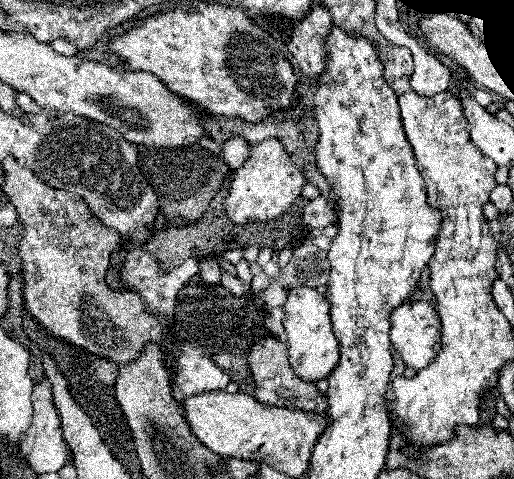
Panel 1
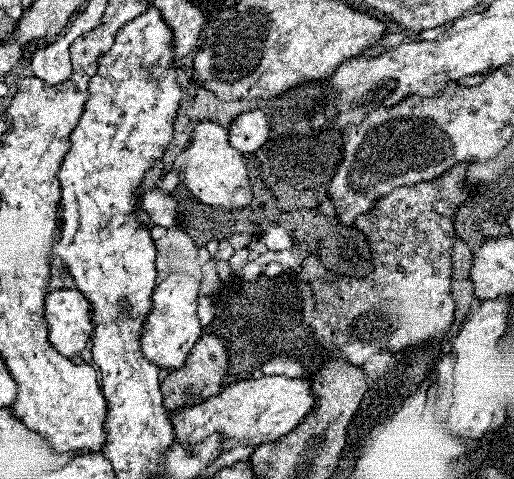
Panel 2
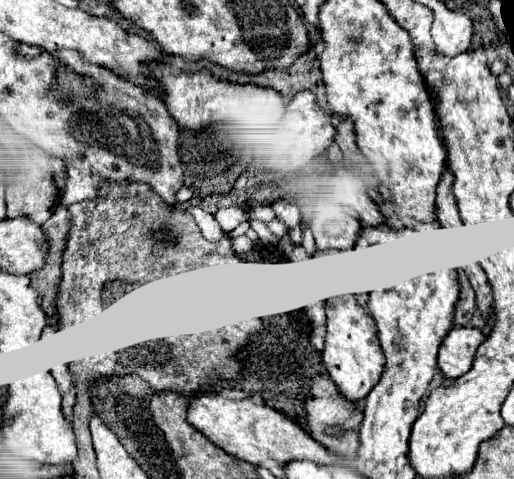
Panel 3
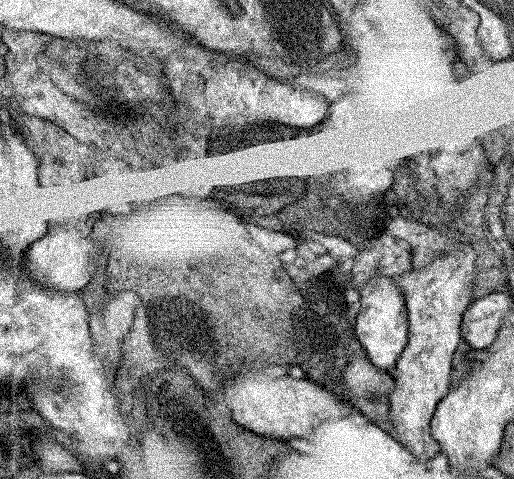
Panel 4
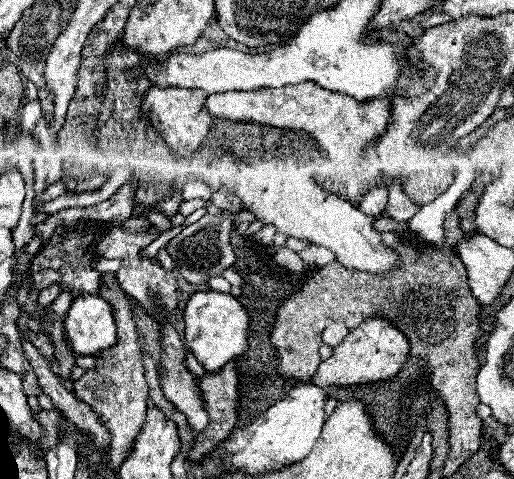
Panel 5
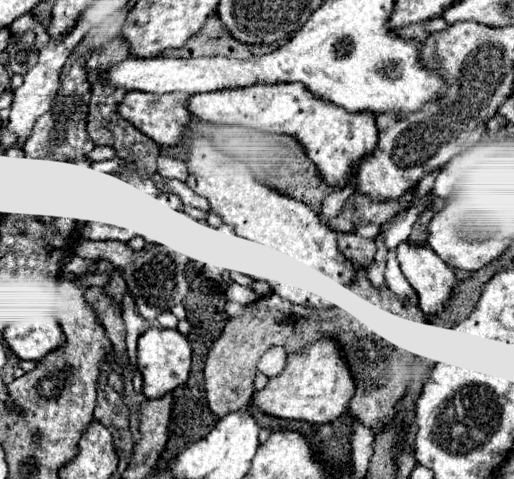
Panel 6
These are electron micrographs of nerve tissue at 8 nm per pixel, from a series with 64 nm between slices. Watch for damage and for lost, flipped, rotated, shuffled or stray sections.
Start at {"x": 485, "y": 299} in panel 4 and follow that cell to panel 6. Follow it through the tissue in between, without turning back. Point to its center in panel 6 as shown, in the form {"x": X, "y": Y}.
{"x": 33, "y": 335}

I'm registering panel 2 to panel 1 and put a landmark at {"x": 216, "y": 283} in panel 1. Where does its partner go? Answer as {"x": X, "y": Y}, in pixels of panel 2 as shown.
{"x": 269, "y": 272}

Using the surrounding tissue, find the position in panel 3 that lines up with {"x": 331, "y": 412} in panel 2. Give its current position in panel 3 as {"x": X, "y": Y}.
{"x": 179, "y": 425}

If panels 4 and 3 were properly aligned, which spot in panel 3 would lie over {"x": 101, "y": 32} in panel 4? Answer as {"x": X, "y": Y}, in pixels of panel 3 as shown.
{"x": 70, "y": 38}

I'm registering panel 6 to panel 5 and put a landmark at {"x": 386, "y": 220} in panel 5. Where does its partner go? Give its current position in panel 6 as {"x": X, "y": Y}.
{"x": 343, "y": 231}

